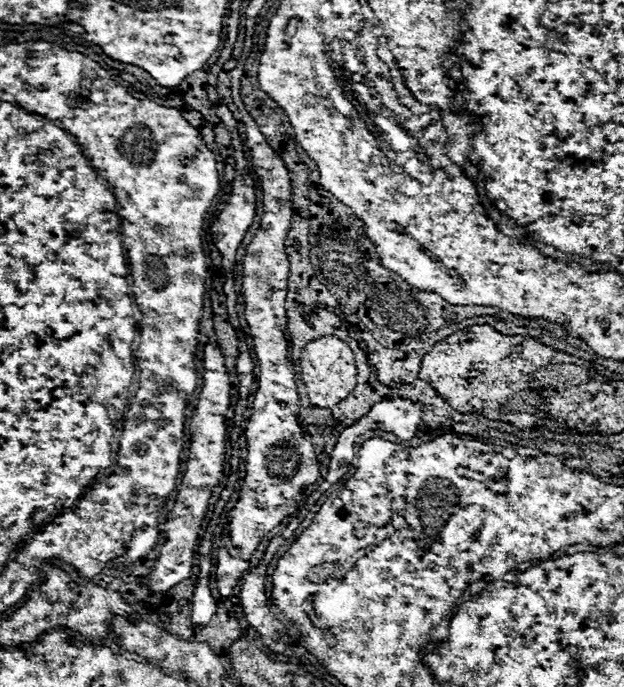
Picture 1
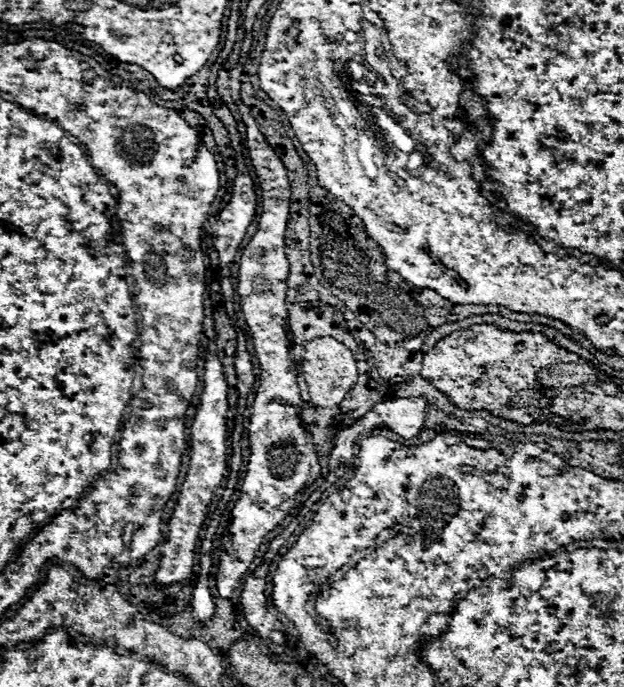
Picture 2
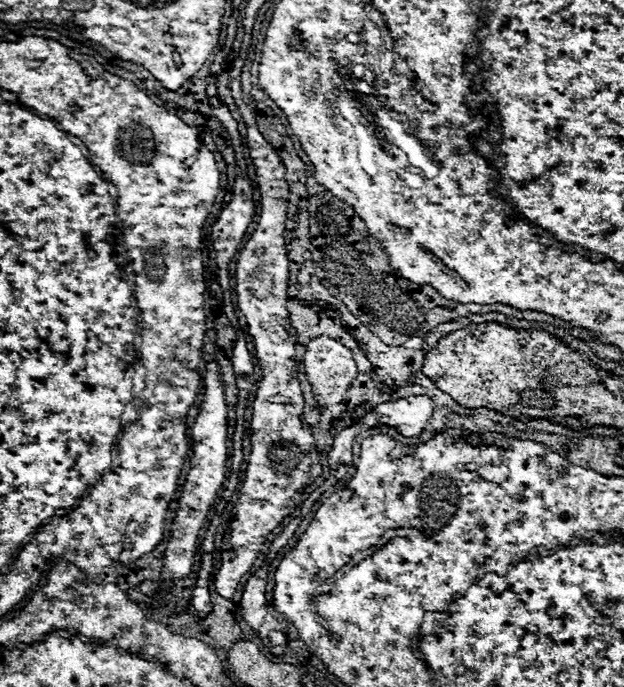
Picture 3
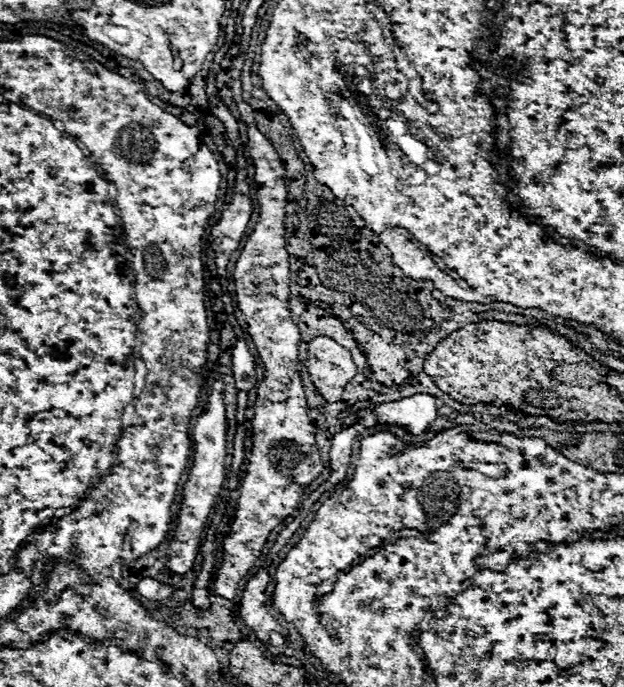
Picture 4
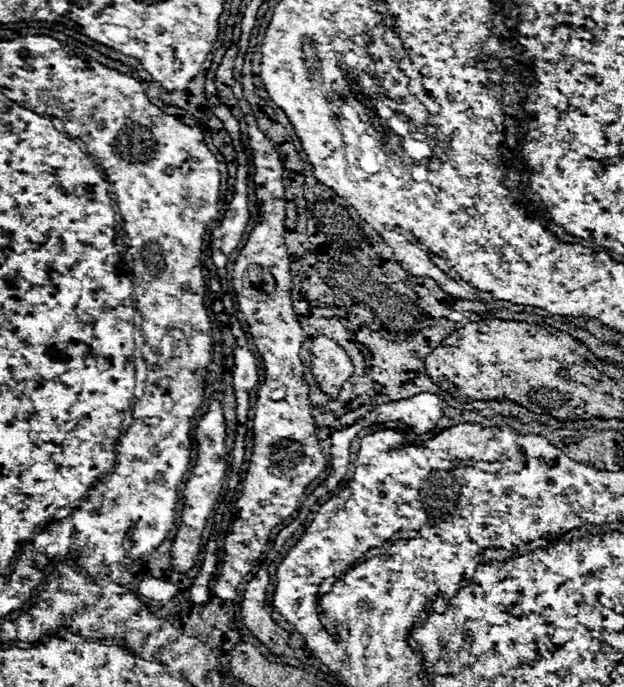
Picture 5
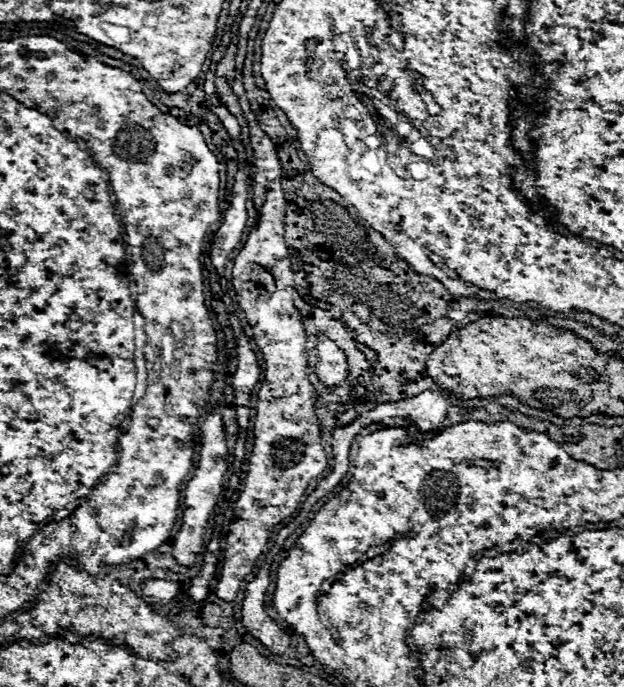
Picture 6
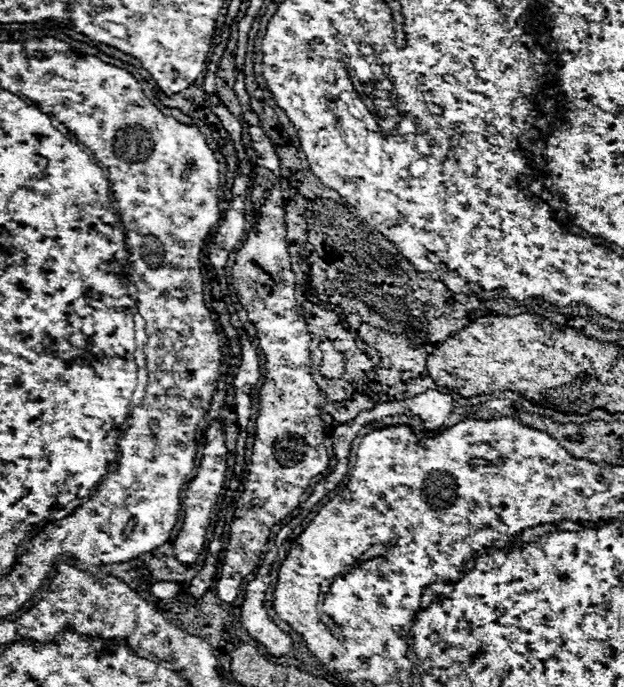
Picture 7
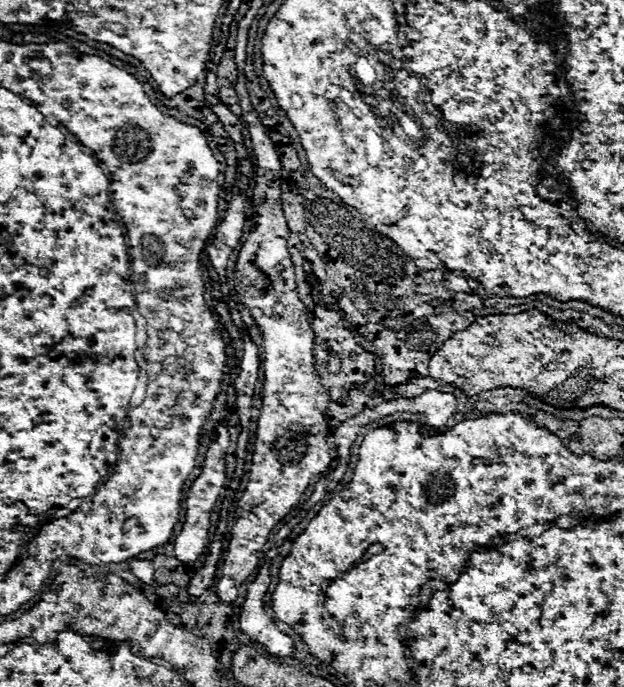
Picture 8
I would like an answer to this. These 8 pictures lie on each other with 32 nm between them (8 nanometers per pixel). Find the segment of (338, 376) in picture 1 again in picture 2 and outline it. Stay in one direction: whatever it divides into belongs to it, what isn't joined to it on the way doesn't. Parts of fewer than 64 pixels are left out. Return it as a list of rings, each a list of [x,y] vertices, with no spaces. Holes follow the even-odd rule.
[[[322,336],[306,344],[302,352],[302,374],[308,384],[312,404],[320,408],[332,408],[338,402],[342,402],[358,378],[356,360],[354,360],[352,350],[332,336]]]

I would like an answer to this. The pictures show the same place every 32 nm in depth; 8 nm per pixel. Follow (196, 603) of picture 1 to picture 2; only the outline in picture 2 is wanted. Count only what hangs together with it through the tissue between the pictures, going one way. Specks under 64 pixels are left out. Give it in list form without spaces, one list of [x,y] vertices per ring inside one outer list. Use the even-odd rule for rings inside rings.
[[[200,556],[200,572],[198,572],[198,582],[194,586],[192,594],[192,608],[194,608],[194,620],[196,622],[206,622],[212,618],[216,604],[212,600],[212,594],[208,590],[208,578],[212,570],[212,558],[210,556]]]

